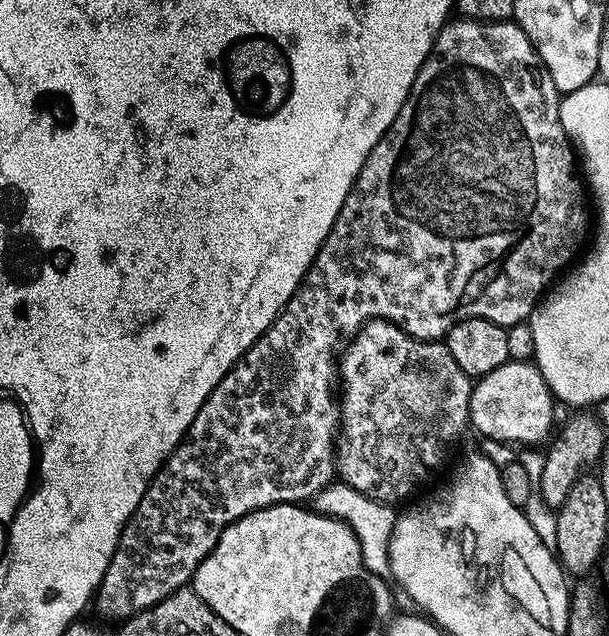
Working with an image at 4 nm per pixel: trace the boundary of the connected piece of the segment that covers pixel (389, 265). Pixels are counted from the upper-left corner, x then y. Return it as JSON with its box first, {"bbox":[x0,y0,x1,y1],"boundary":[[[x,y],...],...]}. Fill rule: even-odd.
{"bbox":[94,16,590,620],"boundary":[[[463,16],[444,23],[438,32],[432,53],[422,64],[398,116],[390,128],[380,137],[379,143],[370,152],[366,164],[360,169],[355,184],[350,188],[342,208],[332,225],[332,231],[326,236],[322,248],[310,264],[300,286],[290,296],[280,315],[269,324],[266,333],[255,342],[232,366],[232,371],[221,380],[214,392],[202,404],[198,416],[190,424],[183,442],[168,455],[160,471],[149,482],[138,508],[132,513],[132,519],[125,524],[124,531],[116,545],[114,556],[100,581],[100,589],[94,595],[94,610],[104,618],[127,620],[134,614],[141,614],[157,606],[164,598],[183,590],[191,583],[194,572],[202,560],[218,544],[222,532],[242,516],[253,514],[267,506],[277,506],[283,502],[304,504],[330,486],[337,477],[336,448],[340,429],[340,403],[338,401],[338,355],[342,350],[342,341],[350,340],[365,324],[373,318],[382,318],[402,327],[411,338],[440,340],[447,335],[448,329],[463,322],[465,318],[490,320],[495,326],[513,328],[527,323],[532,317],[546,288],[557,281],[558,275],[565,269],[564,265],[572,258],[576,245],[590,234],[590,202],[586,197],[586,186],[576,175],[578,158],[574,153],[573,143],[562,128],[560,119],[559,88],[554,84],[550,72],[536,55],[534,44],[522,32],[515,21],[478,22]]]}

